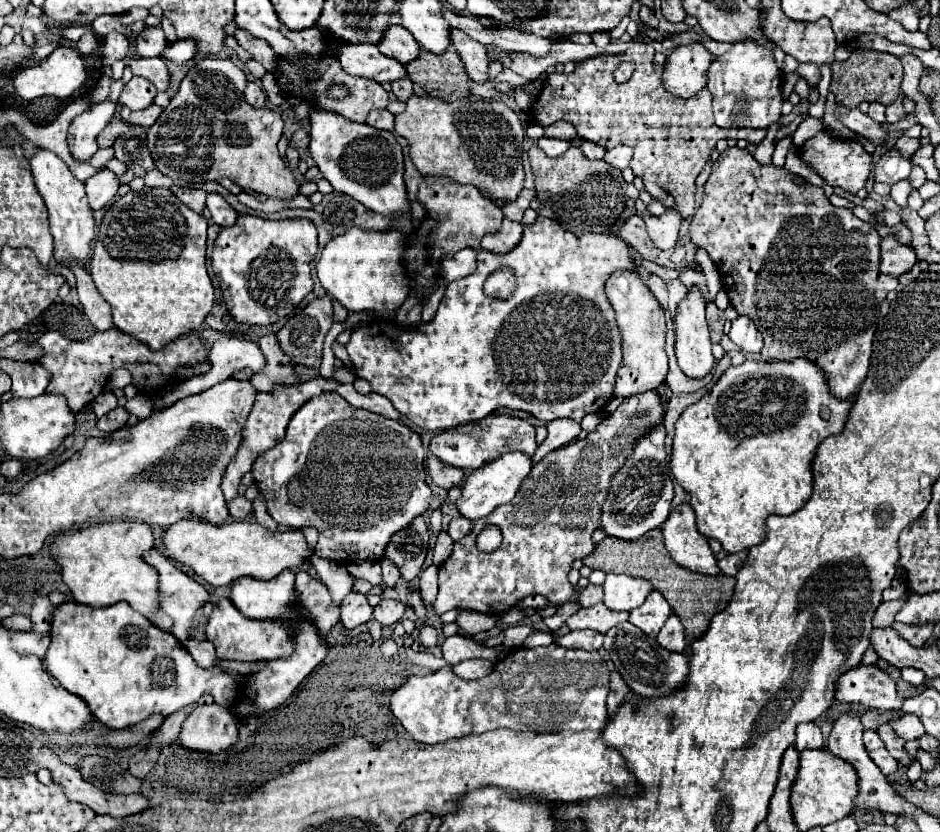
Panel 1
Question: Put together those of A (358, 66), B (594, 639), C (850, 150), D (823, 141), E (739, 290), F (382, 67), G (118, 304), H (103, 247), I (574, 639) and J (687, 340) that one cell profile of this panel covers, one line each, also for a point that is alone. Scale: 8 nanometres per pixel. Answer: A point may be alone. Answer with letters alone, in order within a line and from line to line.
A F
B I
C D
E
G H
J

